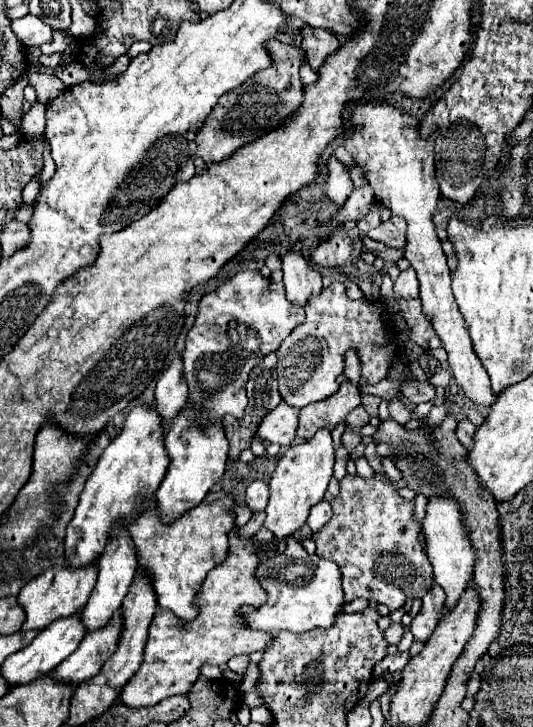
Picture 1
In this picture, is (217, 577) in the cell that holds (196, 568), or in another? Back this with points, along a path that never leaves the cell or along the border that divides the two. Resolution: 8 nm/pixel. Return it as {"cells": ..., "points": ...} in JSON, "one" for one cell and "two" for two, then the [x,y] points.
{"cells":"two","points":[[199,613],[196,598],[200,594],[202,584],[208,572],[224,562],[228,557],[229,539]]}

